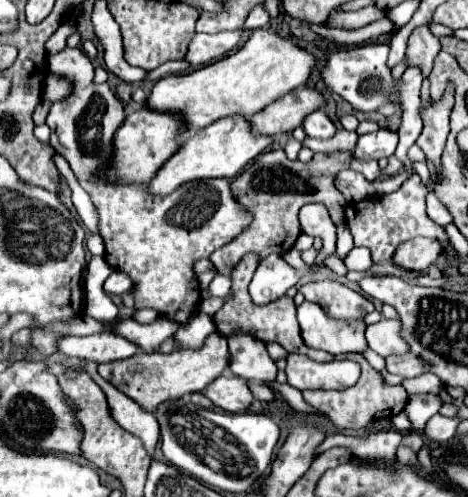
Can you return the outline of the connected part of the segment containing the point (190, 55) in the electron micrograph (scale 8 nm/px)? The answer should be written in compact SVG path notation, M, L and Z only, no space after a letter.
M240 30L214 34L214 36L210 36L210 34L194 34L184 60L190 66L202 66L202 64L220 60L222 56L230 54L236 48L236 44L240 42L240 36L242 36Z

